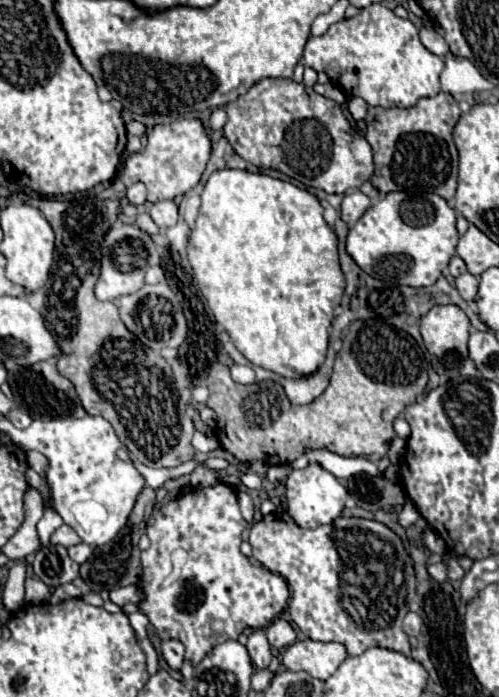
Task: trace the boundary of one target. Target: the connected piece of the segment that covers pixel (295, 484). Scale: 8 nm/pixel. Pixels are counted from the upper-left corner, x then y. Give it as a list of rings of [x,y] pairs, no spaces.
[[[307,464],[301,470],[293,470],[285,482],[285,496],[287,496],[287,512],[301,528],[317,528],[321,524],[331,524],[335,518],[341,516],[345,502],[349,498],[347,488],[321,464]]]

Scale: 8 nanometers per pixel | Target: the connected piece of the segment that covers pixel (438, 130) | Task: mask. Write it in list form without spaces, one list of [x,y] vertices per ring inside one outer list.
[[[439,92],[433,98],[421,98],[411,108],[369,108],[365,118],[365,140],[373,148],[375,172],[371,184],[381,192],[433,192],[451,200],[457,190],[457,148],[453,144],[453,128],[461,116],[461,108],[451,94]]]

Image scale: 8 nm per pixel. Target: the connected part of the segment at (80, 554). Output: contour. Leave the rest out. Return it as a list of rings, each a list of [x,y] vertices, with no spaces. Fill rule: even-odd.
[[[75,544],[75,546],[71,546],[71,548],[67,548],[69,550],[69,556],[71,556],[71,560],[75,560],[77,564],[83,564],[89,556],[91,556],[91,546],[87,546],[87,544]]]

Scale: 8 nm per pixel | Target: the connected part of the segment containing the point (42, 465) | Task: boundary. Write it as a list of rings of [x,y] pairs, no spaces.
[[[27,451],[27,462],[37,474],[41,474],[41,476],[45,476],[47,474],[47,470],[49,470],[49,462],[47,462],[47,458],[37,451]]]

